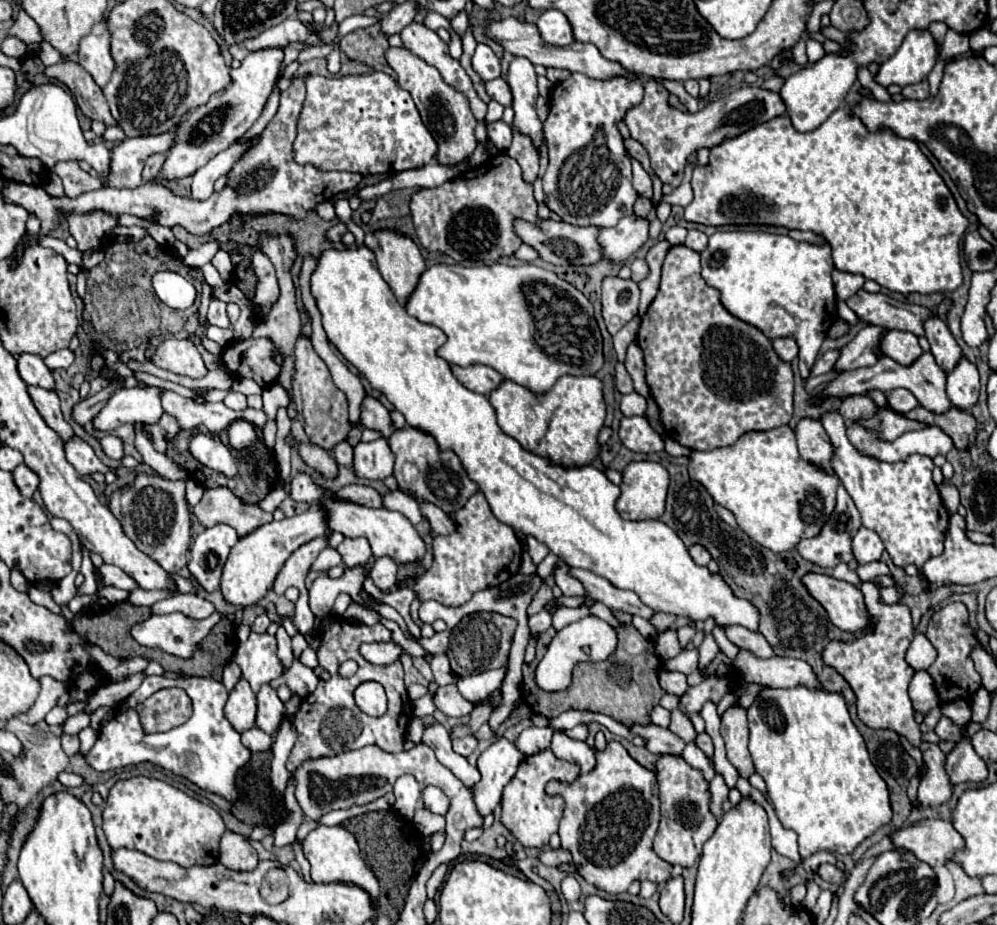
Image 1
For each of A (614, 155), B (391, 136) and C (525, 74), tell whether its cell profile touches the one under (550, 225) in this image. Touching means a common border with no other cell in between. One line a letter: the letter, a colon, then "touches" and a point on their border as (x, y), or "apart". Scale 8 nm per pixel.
A: touches (580, 225)
B: apart
C: apart

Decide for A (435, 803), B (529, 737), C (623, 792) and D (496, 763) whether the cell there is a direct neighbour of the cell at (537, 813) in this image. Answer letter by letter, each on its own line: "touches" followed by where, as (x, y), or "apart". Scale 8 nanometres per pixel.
A: apart
B: touches (537, 752)
C: touches (559, 795)
D: touches (510, 779)

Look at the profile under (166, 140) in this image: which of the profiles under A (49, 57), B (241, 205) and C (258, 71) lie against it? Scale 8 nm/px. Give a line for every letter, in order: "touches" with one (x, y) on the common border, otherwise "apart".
A: apart
B: touches (122, 187)
C: touches (174, 140)

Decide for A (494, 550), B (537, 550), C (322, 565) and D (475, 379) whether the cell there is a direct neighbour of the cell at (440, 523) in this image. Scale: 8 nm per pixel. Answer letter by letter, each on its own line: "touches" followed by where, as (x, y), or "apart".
A: touches (443, 535)
B: apart
C: apart
D: apart

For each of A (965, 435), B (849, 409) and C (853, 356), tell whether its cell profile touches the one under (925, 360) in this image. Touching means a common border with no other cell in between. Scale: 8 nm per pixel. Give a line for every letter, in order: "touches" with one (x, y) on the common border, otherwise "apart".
A: touches (934, 412)
B: touches (854, 395)
C: touches (861, 367)

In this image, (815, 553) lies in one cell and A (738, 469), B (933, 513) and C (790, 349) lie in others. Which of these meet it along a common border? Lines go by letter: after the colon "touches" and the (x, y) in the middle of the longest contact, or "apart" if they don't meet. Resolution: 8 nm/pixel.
A: touches (825, 522)
B: touches (853, 501)
C: apart

